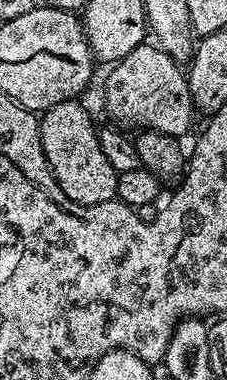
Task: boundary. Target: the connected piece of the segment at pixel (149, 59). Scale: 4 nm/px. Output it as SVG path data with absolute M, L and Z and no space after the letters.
M158 44L139 45L114 62L110 69L103 93L107 96L108 111L117 120L127 125L139 125L135 127L150 127L176 139L190 131L191 113L194 114L196 108L191 101L187 74L180 62L172 59Z

